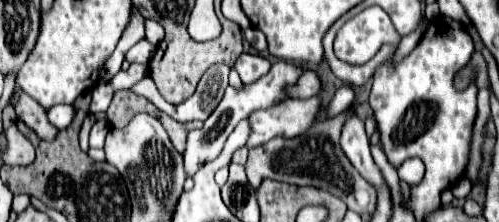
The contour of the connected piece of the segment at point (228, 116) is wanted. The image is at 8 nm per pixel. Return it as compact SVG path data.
M275 60L273 66L271 66L271 70L269 70L263 78L259 78L257 82L245 84L245 86L239 88L239 90L233 88L233 86L229 86L229 88L225 90L225 96L223 96L223 100L219 102L219 106L217 106L217 108L213 110L213 114L205 120L203 128L201 128L201 130L193 130L193 132L189 132L189 136L187 136L187 148L185 148L185 152L183 152L187 174L193 176L203 164L207 164L207 162L211 162L213 158L217 158L219 152L223 150L225 138L233 132L233 128L235 128L243 118L251 116L251 112L257 112L257 110L263 110L263 108L273 108L273 106L281 104L283 100L287 100L287 98L289 98L287 86L297 84L297 80L299 80L299 76L301 76L303 72L305 72L305 70L303 70L301 66L297 66L297 64L293 64L293 62Z

